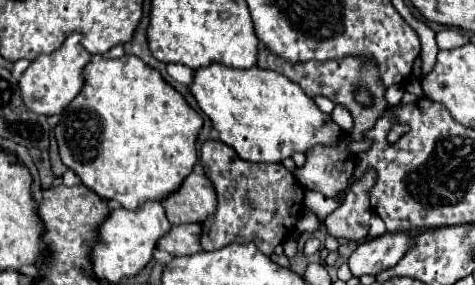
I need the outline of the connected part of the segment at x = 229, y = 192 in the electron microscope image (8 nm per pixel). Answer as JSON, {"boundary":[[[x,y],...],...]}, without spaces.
{"boundary":[[[207,140],[201,146],[199,160],[217,194],[217,208],[213,216],[201,222],[201,250],[219,250],[231,242],[255,242],[259,252],[271,256],[275,246],[293,234],[297,222],[297,192],[301,208],[305,190],[295,182],[293,174],[283,164],[257,164],[241,160],[235,150],[219,140]]]}

